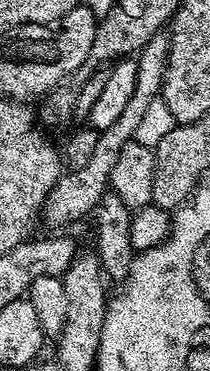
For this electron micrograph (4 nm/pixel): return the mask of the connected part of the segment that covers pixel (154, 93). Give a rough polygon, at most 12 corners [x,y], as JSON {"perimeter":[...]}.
{"perimeter":[[169,36],[137,53],[136,91],[100,130],[86,166],[63,172],[41,216],[54,228],[89,218],[112,167],[159,100]]}

